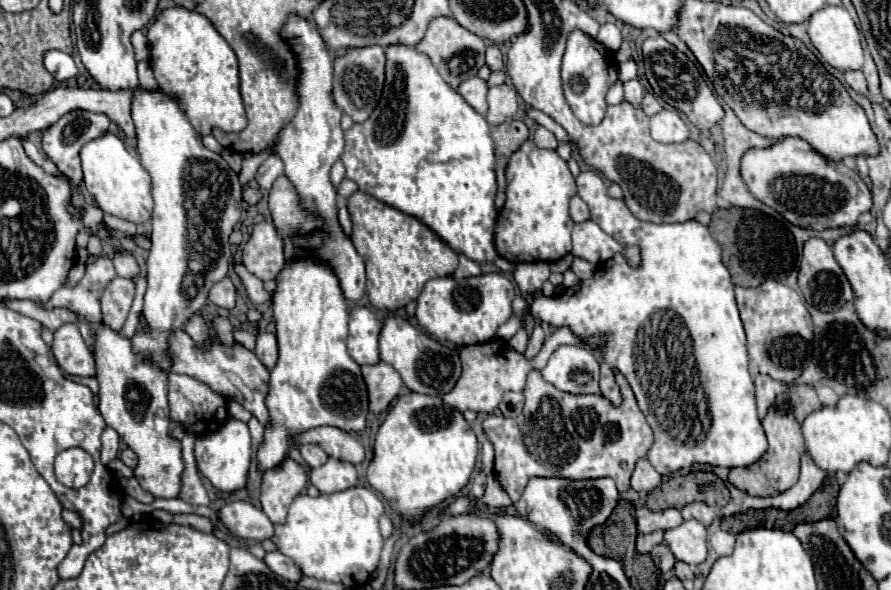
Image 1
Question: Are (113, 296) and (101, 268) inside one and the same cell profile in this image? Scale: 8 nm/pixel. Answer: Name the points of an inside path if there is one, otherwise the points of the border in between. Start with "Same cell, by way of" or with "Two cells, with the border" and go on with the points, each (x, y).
Two cells, with the border (102, 325), (102, 310), (100, 307), (102, 291), (104, 291), (107, 284), (113, 278), (117, 277)

